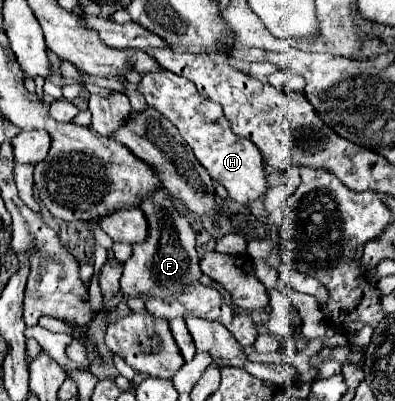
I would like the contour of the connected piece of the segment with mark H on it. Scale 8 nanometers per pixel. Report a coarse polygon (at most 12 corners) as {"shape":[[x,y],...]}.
{"shape":[[168,70],[138,92],[178,128],[232,200],[266,194],[256,146],[222,106]]}

